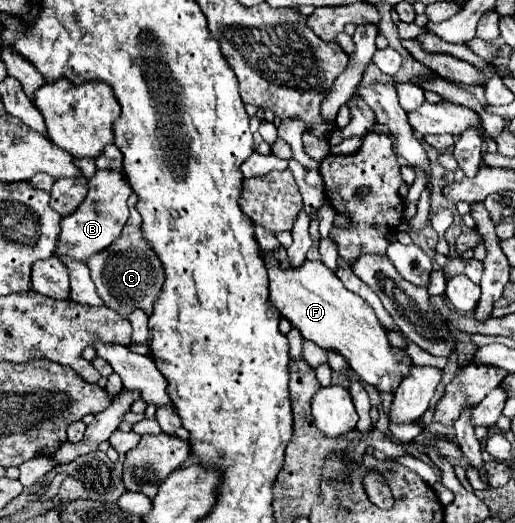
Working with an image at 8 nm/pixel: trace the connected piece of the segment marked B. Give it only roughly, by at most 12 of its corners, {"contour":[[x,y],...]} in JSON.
{"contour":[[97,171],[73,215],[57,253],[87,261],[121,237],[131,187]]}

